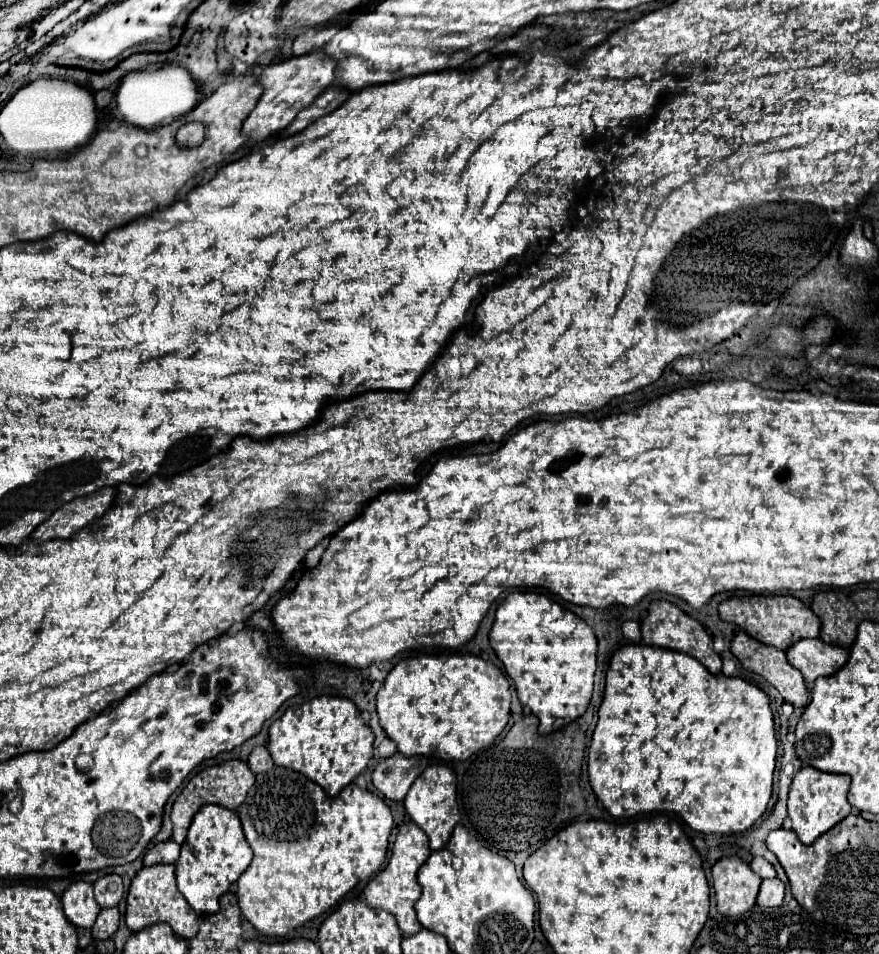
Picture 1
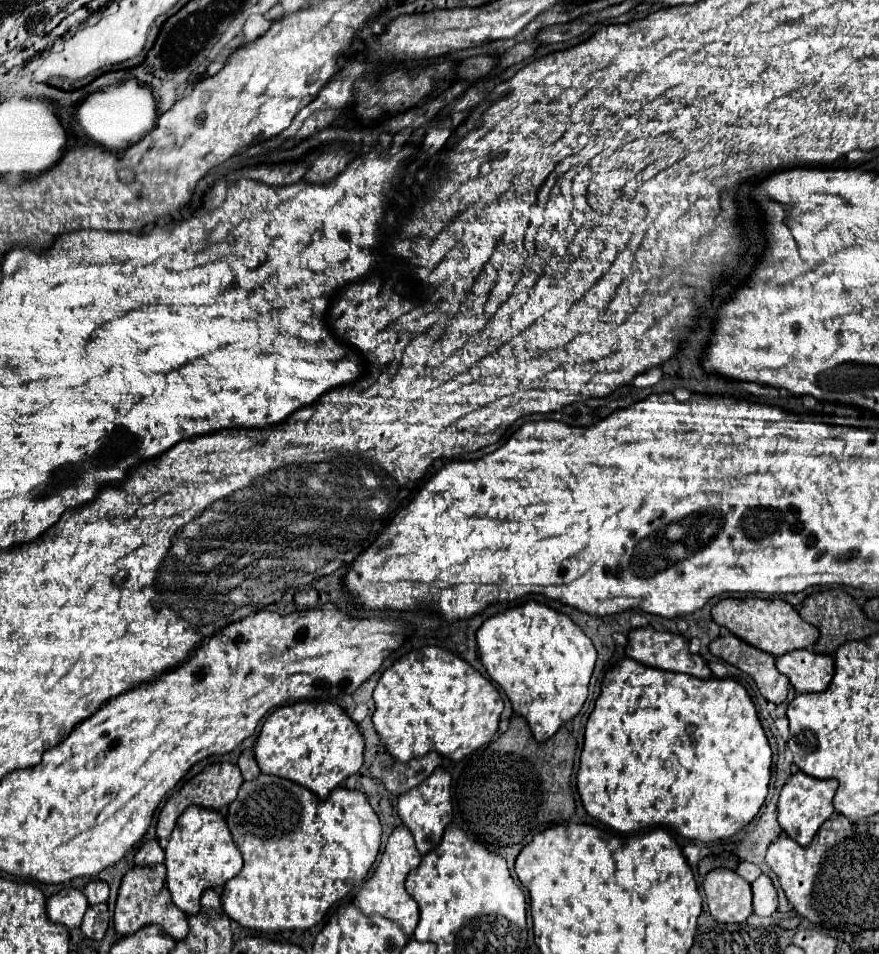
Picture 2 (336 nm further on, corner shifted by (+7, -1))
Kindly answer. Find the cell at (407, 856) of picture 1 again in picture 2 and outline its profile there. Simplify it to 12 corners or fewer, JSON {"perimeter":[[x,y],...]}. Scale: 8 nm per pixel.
{"perimeter":[[397,825],[375,873],[357,893],[365,915],[395,921],[407,937],[419,921],[405,879],[421,863]]}

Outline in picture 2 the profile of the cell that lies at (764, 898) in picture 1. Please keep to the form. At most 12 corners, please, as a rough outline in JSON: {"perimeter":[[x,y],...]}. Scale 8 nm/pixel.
{"perimeter":[[767,875],[753,885],[753,911],[771,917],[777,891]]}

